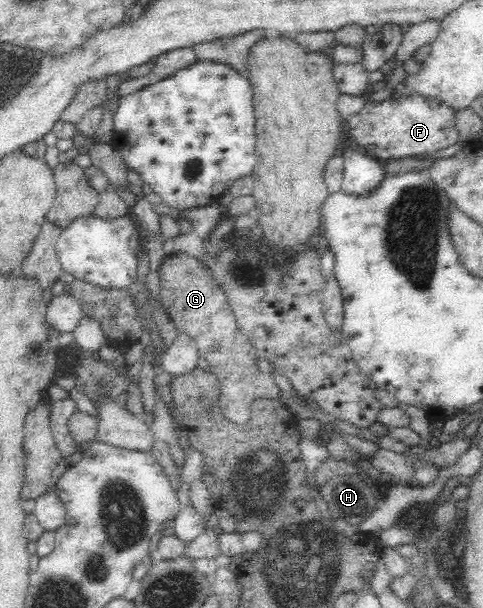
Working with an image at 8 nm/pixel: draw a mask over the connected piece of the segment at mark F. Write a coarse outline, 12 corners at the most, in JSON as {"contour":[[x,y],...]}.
{"contour":[[420,93],[367,101],[344,124],[374,158],[458,143],[455,109]]}

